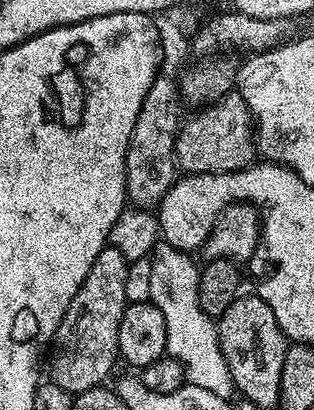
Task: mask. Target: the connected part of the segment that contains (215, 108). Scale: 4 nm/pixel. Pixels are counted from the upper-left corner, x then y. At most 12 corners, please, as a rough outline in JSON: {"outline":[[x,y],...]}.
{"outline":[[240,93],[180,122],[182,174],[234,173],[255,161]]}

